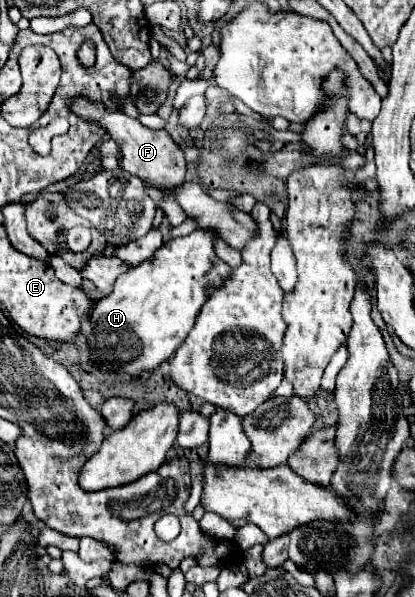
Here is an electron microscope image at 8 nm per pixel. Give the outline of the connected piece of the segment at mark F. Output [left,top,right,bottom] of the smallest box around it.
[71,99,187,195]

